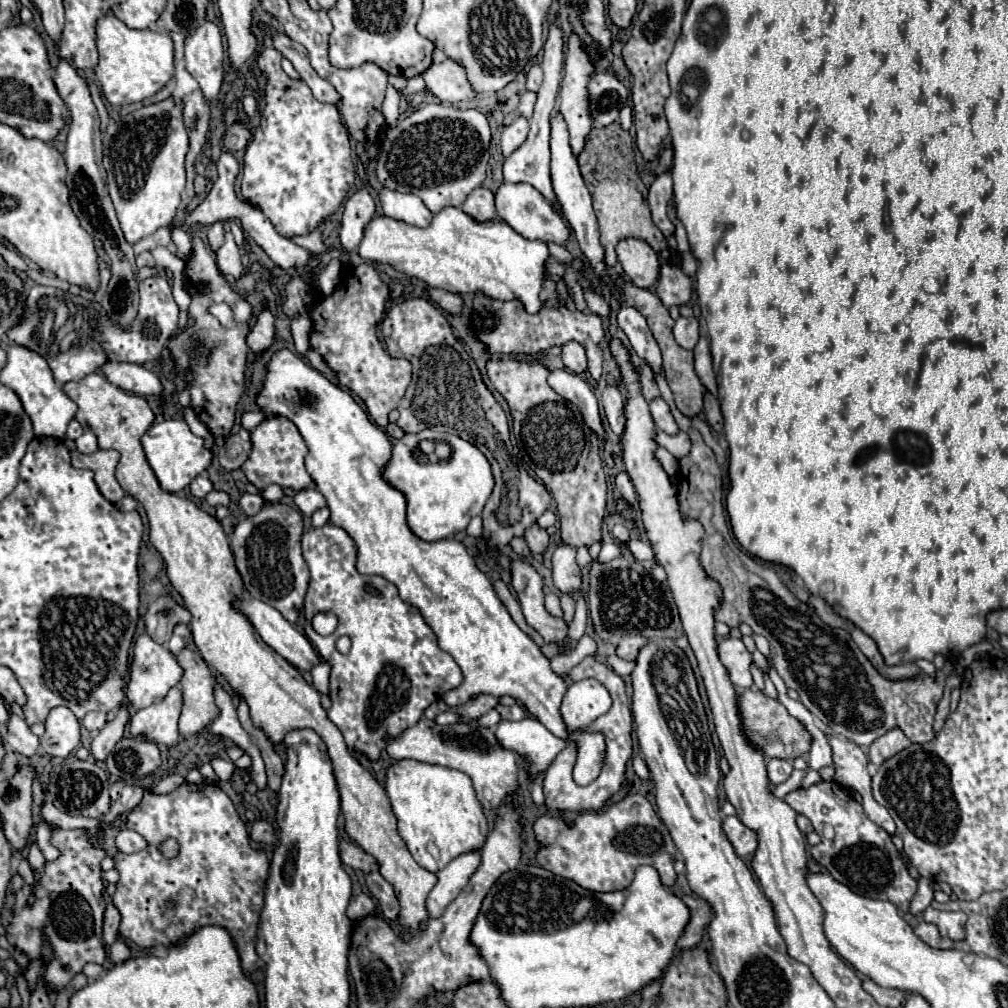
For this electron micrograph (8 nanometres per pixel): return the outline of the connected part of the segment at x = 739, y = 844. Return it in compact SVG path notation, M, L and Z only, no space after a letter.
M729 816L729 818L723 818L723 834L727 836L727 840L731 842L735 854L739 858L743 856L749 856L755 852L757 848L757 836L755 832L751 832L749 828L745 828L737 816Z

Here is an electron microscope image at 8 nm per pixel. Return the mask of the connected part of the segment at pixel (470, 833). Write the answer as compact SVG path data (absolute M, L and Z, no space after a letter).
M401 760L387 770L385 790L399 822L399 834L421 868L437 874L453 858L483 848L489 826L467 774L417 760Z

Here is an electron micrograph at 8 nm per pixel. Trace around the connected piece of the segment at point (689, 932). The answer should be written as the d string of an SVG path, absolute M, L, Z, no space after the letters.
M681 896L681 900L689 908L691 916L689 916L689 922L677 942L677 948L693 948L701 942L701 936L711 920L711 908L707 908L705 900L699 900L693 896Z

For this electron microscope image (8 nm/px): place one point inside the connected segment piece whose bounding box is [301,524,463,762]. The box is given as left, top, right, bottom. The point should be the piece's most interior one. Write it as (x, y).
(395, 669)

